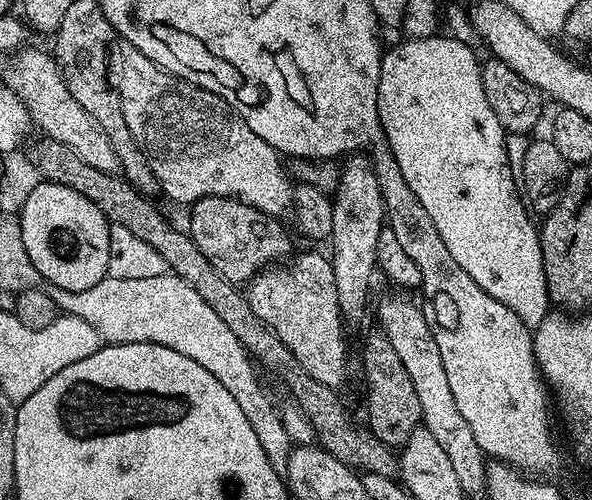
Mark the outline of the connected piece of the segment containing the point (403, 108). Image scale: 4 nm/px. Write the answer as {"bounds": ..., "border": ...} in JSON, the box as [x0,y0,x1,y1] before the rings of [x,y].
{"bounds":[378,34,552,329],"border":[[[448,34],[406,38],[403,41],[392,48],[387,47],[383,51],[382,65],[378,75],[378,120],[382,124],[386,140],[390,144],[390,152],[400,166],[400,174],[404,174],[404,182],[408,182],[408,186],[412,186],[412,194],[416,194],[416,198],[420,198],[424,210],[428,210],[428,218],[432,218],[440,238],[444,240],[444,246],[448,246],[452,258],[456,258],[456,262],[460,262],[462,269],[468,273],[468,278],[472,278],[472,282],[476,282],[476,286],[480,286],[480,290],[484,290],[492,298],[496,298],[496,302],[504,302],[504,306],[508,306],[508,310],[512,310],[512,314],[516,314],[516,318],[525,322],[527,328],[536,329],[540,326],[540,322],[544,322],[544,318],[552,308],[550,293],[546,289],[542,237],[539,229],[530,222],[531,213],[520,195],[520,184],[516,179],[515,169],[514,172],[510,169],[510,156],[506,153],[508,133],[502,128],[499,118],[496,118],[496,112],[488,104],[488,97],[482,85],[480,59],[478,60],[477,54],[473,52],[470,48],[472,46],[467,41],[458,40]]]}

